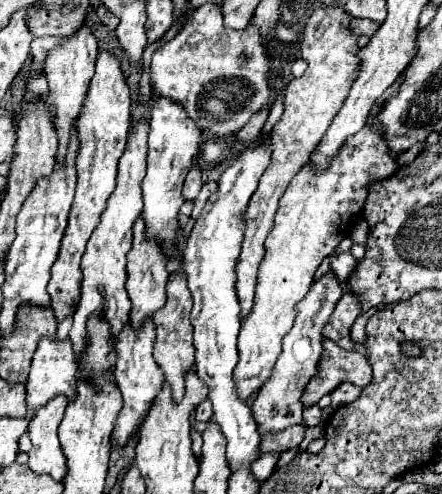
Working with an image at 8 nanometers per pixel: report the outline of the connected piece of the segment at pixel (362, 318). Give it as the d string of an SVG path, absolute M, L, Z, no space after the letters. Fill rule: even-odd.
M372 307L364 314L358 316L358 318L355 320L355 322L350 330L350 336L354 342L363 344L363 342L365 341L365 338L366 338L366 334L365 334L366 333L365 332L366 324L367 324L369 318L371 318L371 316L373 316L377 311L378 310L376 307Z

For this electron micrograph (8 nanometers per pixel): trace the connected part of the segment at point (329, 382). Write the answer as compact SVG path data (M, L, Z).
M325 340L319 374L311 380L311 386L307 386L303 402L307 402L307 406L317 404L321 396L335 390L335 386L339 386L341 382L353 382L361 388L367 386L371 382L371 366L363 354L345 350L339 344Z

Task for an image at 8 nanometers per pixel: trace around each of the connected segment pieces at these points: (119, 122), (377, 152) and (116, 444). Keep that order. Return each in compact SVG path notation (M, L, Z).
M99 52L95 76L91 78L91 86L87 92L87 102L83 108L83 114L77 122L77 138L79 138L79 150L77 150L77 192L69 214L69 224L61 240L61 250L51 266L51 280L47 284L47 292L51 296L51 308L59 322L63 322L67 316L73 314L75 304L81 296L81 256L85 250L87 240L91 238L91 232L99 224L99 216L105 210L107 198L113 194L117 186L117 164L121 154L125 152L129 124L131 124L131 110L129 110L129 88L123 80L119 62L107 54Z
M365 126L363 130L359 130L359 134L351 136L349 142L343 144L337 158L333 158L331 166L325 172L315 172L307 164L291 180L291 186L287 188L287 192L279 200L275 226L271 230L271 236L267 236L267 242L265 242L267 254L265 254L263 266L259 266L259 274L257 274L255 306L253 306L251 314L241 320L241 332L239 332L239 340L237 340L239 362L233 370L233 382L235 382L237 396L241 402L247 404L249 398L253 394L257 394L259 388L263 386L263 382L271 376L273 366L281 354L281 340L291 330L291 322L295 318L295 310L293 310L295 304L305 298L307 290L311 288L313 276L315 276L319 264L323 262L323 258L329 256L337 248L337 244L349 234L351 226L353 227L355 223L356 214L359 215L363 210L367 186L373 180L383 180L383 178L391 176L395 172L395 168L397 168L397 164L387 154L387 146L383 146L383 142L379 142L379 136L369 134L369 130Z
M153 324L145 326L139 334L135 334L131 326L127 326L127 330L119 336L119 362L115 366L115 382L123 394L123 408L111 434L111 448L125 448L129 444L129 440L137 434L141 422L145 420L147 410L151 410L151 406L155 404L157 394L163 390L165 384L163 372L159 370L159 366L155 366L155 360L151 356L153 344L155 344Z

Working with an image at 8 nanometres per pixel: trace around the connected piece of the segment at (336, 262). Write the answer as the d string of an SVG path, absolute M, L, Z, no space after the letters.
M351 252L331 256L331 268L335 268L335 274L341 284L349 282L349 276L355 272L355 266L357 266L357 260L351 256Z

